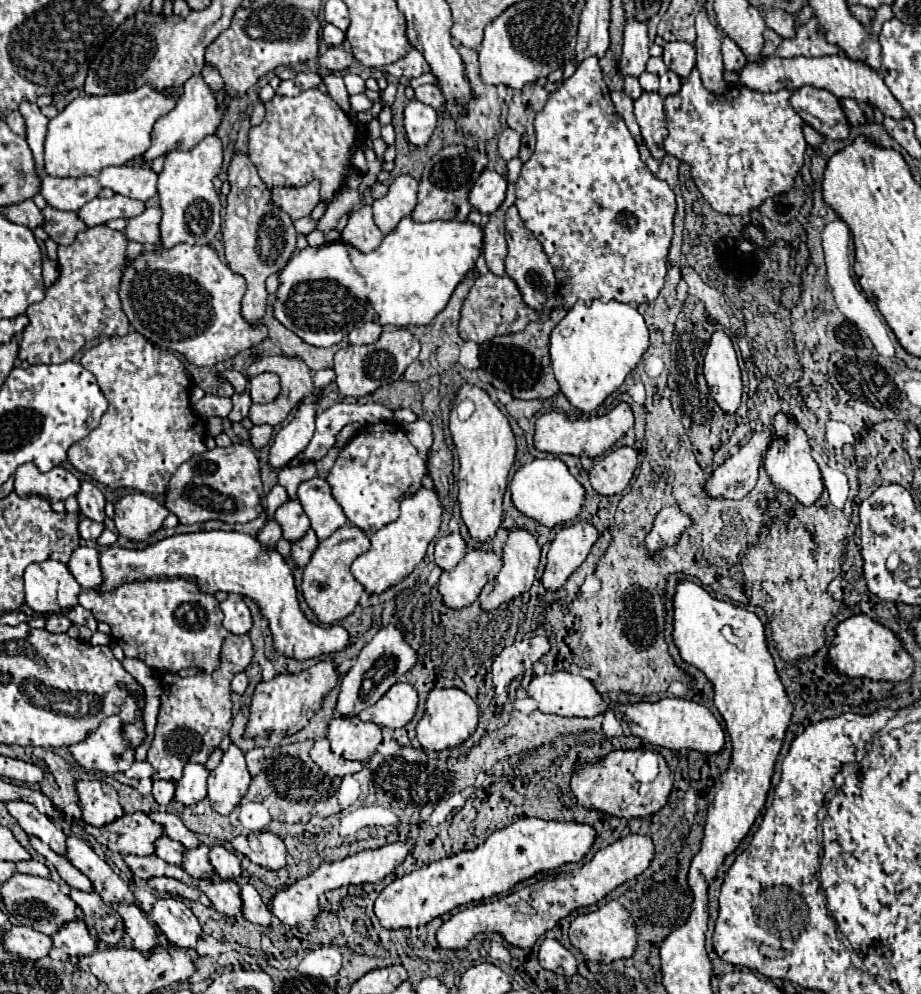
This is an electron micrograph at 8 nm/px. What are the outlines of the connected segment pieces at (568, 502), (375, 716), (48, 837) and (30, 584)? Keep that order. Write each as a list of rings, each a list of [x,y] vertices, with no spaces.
[[[535,458],[523,464],[511,482],[511,498],[519,512],[553,528],[567,520],[573,520],[585,500],[585,488],[571,476],[567,466],[559,458]]]
[[[397,682],[391,686],[377,704],[359,712],[363,722],[375,722],[377,726],[401,728],[405,726],[417,710],[417,692],[407,682]]]
[[[11,800],[5,804],[9,814],[17,820],[17,824],[29,834],[41,838],[53,852],[65,854],[65,834],[57,828],[45,814],[41,814],[33,804],[23,800]]]
[[[45,560],[37,564],[29,564],[23,574],[25,580],[25,604],[37,612],[37,614],[55,614],[61,608],[71,608],[77,604],[77,596],[81,592],[81,586],[69,572],[69,568],[57,560]]]

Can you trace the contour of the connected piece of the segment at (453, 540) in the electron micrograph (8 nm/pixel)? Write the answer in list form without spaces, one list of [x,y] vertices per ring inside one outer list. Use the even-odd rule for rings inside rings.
[[[453,532],[453,534],[447,534],[437,540],[435,562],[443,570],[453,570],[457,566],[457,562],[465,556],[465,552],[467,552],[467,544],[465,544],[461,532]]]

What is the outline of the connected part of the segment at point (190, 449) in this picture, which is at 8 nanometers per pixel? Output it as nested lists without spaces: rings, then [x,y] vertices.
[[[129,330],[123,338],[107,338],[89,348],[81,356],[81,364],[95,374],[101,392],[105,394],[109,408],[101,416],[99,426],[67,450],[67,460],[83,474],[111,488],[133,488],[145,494],[163,494],[171,474],[195,454],[205,452],[205,422],[195,418],[189,404],[191,380],[185,364],[167,350],[157,348],[147,338]]]

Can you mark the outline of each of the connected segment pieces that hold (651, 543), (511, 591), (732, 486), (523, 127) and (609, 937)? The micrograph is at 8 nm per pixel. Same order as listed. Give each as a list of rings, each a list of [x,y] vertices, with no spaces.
[[[673,504],[669,508],[663,508],[655,520],[651,532],[645,536],[645,550],[649,556],[657,556],[667,546],[675,546],[677,540],[681,540],[685,528],[693,526],[693,520],[681,512],[679,504]]]
[[[513,528],[511,530],[507,544],[503,548],[503,568],[497,574],[497,578],[491,580],[481,592],[483,610],[495,610],[499,604],[509,602],[511,598],[517,598],[531,588],[533,578],[535,578],[535,570],[539,566],[539,552],[541,552],[541,546],[537,542],[537,536],[533,536],[527,528]]]
[[[753,432],[751,440],[729,456],[705,482],[705,492],[713,498],[741,500],[757,484],[757,470],[771,442],[771,432]]]
[[[539,84],[525,86],[519,94],[513,96],[509,104],[507,114],[507,126],[517,130],[521,134],[521,152],[519,158],[527,162],[535,150],[535,130],[533,120],[537,112],[545,106],[545,100],[549,98],[549,92]]]
[[[611,900],[595,912],[577,916],[569,928],[569,940],[577,950],[583,952],[583,956],[587,960],[609,964],[613,960],[625,960],[635,954],[637,930],[635,930],[635,922],[633,922],[629,910],[623,908],[617,900]]]

